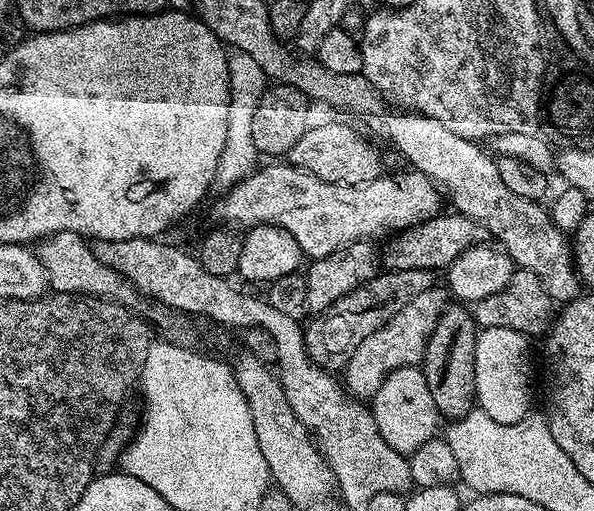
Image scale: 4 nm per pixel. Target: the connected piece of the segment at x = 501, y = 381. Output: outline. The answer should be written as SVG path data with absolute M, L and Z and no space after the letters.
M491 327L481 329L475 343L475 387L477 388L476 404L495 423L510 425L519 423L524 417L530 416L529 404L533 401L533 381L529 378L529 345L530 338L524 333L508 329L507 327Z

